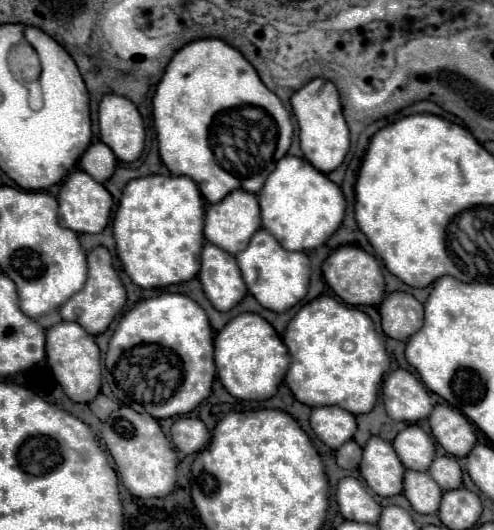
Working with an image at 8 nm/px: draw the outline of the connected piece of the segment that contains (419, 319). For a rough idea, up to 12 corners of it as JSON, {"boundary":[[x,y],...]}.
{"boundary":[[407,292],[379,304],[383,332],[407,340],[423,326],[423,304]]}

